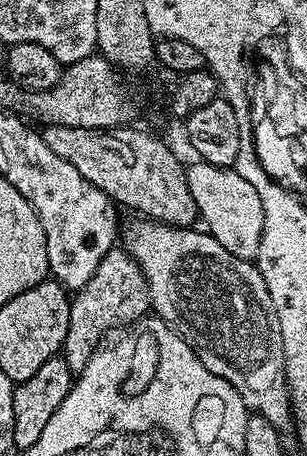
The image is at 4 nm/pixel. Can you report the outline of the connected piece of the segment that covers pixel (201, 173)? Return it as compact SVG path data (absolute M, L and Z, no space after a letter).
M198 159L197 164L189 164L185 170L187 186L191 186L191 198L197 203L197 214L210 236L244 260L253 260L259 250L263 234L263 202L259 202L259 193L247 178L239 178L233 168L224 168Z

